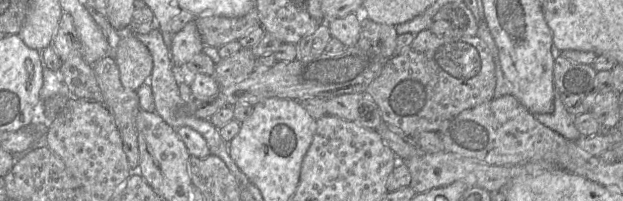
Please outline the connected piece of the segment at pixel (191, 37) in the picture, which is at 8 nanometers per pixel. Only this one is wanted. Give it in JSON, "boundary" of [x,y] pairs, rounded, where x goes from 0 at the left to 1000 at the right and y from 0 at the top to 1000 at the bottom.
{"boundary":[[[313,104],[300,114],[278,174],[273,209],[276,313],[286,328],[299,323],[313,274],[324,264],[327,229]]]}

